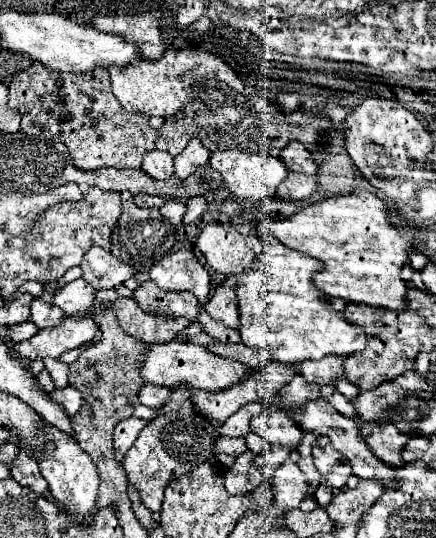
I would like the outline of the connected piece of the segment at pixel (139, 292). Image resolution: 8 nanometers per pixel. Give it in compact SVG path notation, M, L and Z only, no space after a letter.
M151 280L143 282L135 292L135 302L145 312L161 316L185 316L189 322L197 320L197 298L191 292L165 292Z

